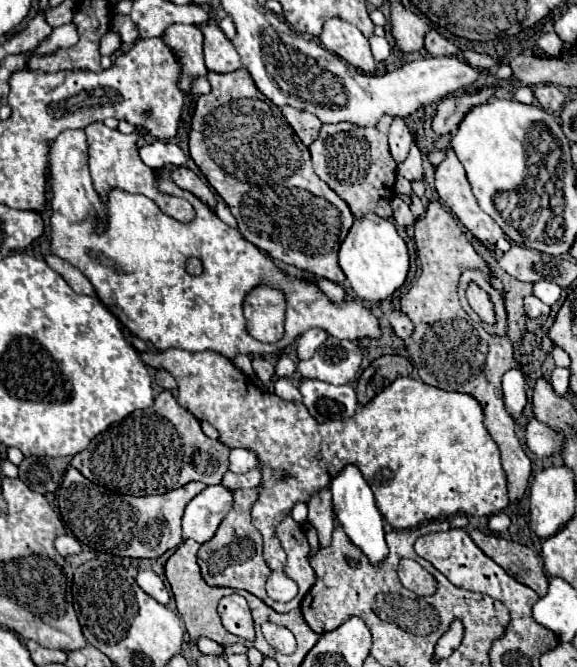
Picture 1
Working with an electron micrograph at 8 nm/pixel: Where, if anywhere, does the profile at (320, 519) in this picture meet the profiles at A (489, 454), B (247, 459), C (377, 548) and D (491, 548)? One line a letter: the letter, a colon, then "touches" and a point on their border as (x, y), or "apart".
A: touches (317, 490)
B: apart
C: touches (331, 504)
D: apart

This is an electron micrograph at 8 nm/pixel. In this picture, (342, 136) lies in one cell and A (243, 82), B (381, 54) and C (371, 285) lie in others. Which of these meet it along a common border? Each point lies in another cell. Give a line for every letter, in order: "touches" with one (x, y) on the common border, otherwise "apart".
A: touches (328, 184)
B: apart
C: touches (375, 213)

